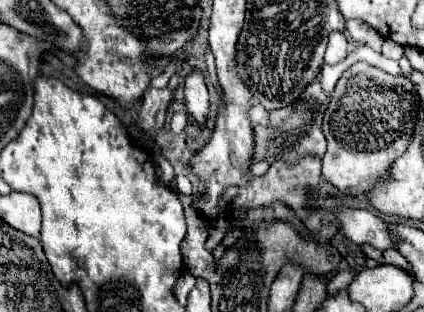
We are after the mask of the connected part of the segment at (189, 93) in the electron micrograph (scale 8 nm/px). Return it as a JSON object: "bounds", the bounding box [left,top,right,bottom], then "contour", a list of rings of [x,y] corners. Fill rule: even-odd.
{"bounds":[185,70,209,128],"contour":[[[193,70],[185,78],[185,106],[191,118],[197,122],[199,128],[205,128],[207,116],[209,116],[209,92],[203,80],[203,74],[199,70]]]}

